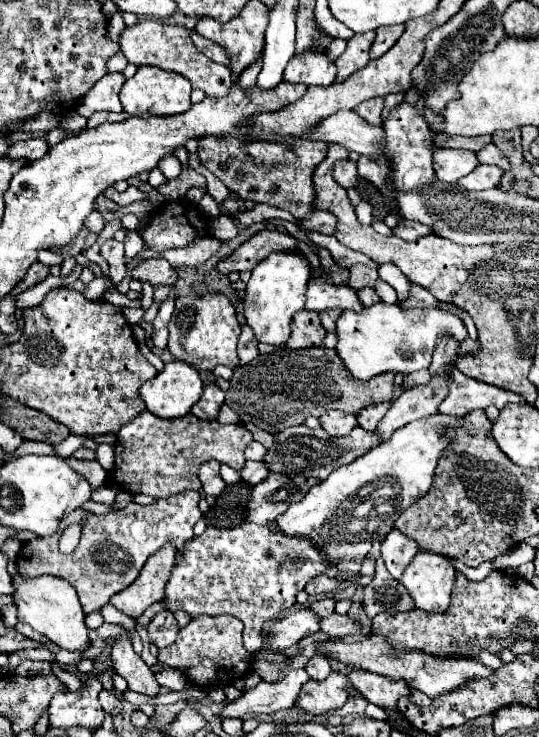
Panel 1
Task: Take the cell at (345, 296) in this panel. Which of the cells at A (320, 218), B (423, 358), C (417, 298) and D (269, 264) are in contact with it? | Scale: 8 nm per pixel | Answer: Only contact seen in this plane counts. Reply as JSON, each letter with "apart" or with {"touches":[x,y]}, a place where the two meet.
{"A":"apart","B":{"touches":[354,310]},"C":"apart","D":{"touches":[306,293]}}

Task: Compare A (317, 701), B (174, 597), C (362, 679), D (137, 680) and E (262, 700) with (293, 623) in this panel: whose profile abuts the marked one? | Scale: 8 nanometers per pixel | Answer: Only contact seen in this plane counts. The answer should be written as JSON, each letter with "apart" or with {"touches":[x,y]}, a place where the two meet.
{"A":"apart","B":{"touches":[281,616]},"C":"apart","D":"apart","E":"apart"}

